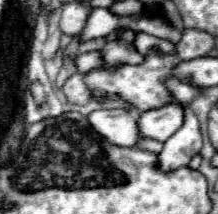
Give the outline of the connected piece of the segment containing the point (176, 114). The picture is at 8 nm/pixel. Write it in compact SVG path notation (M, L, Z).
M179 102L167 104L151 112L143 112L139 116L139 132L143 138L155 138L165 142L181 126L183 126L183 108L179 108Z

